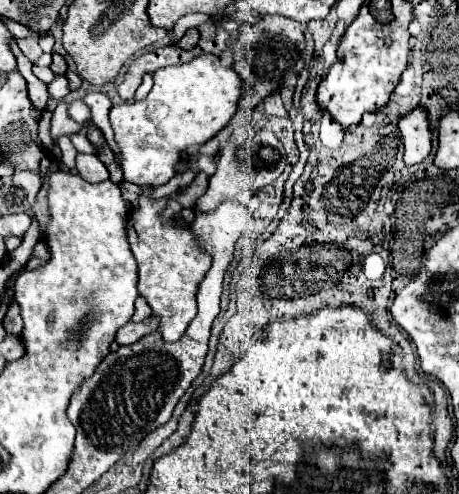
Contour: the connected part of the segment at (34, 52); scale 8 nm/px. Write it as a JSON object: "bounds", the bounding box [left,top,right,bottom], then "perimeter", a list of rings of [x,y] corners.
{"bounds":[18,36,42,64],"perimeter":[[[36,36],[18,40],[18,48],[22,50],[22,54],[24,54],[32,64],[36,64],[36,62],[38,62],[38,58],[42,56],[42,48],[38,46],[38,38],[36,38]]]}

